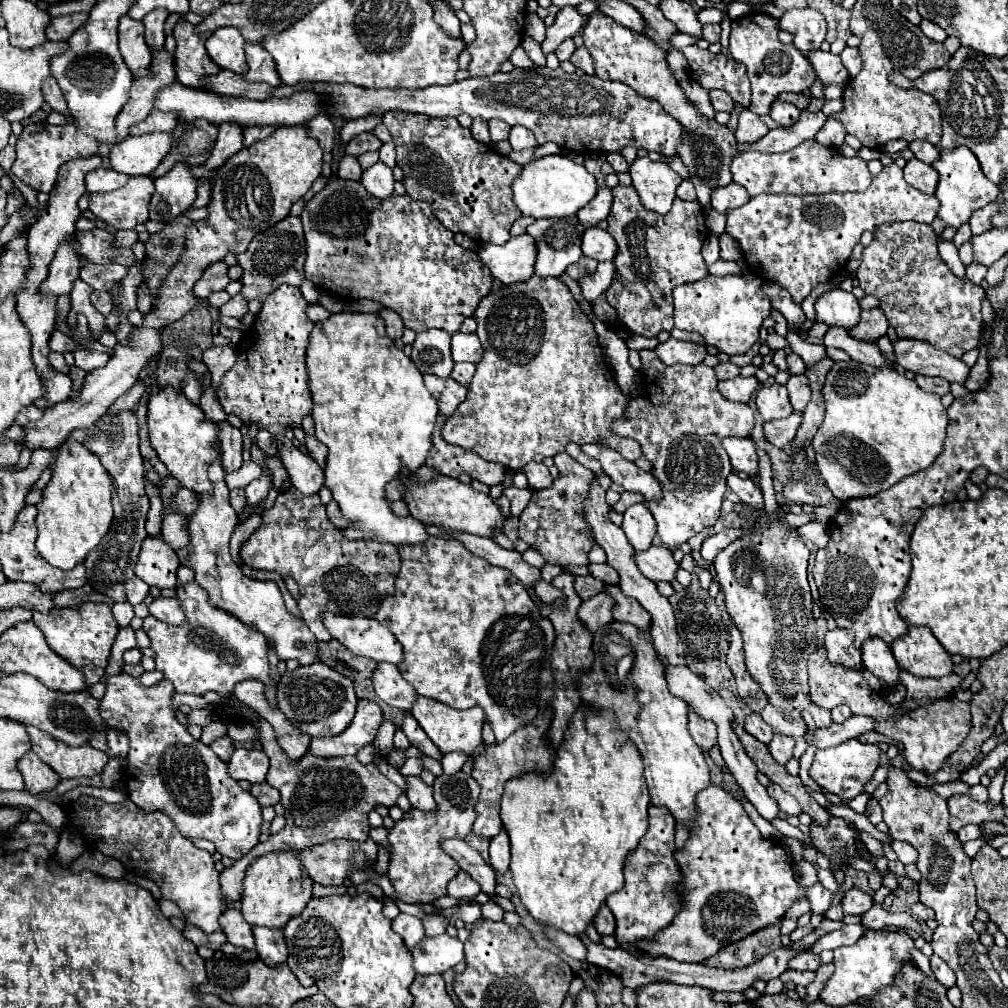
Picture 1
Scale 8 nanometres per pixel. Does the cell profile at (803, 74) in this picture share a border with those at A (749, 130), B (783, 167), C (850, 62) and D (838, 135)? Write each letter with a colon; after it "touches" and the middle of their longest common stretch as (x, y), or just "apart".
A: touches (753, 112)
B: apart
C: apart
D: apart

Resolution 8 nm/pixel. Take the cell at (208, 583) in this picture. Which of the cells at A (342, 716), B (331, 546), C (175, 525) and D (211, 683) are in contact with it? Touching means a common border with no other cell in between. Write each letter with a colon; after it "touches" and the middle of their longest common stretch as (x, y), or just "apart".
A: touches (309, 663)
B: touches (309, 629)
C: touches (188, 535)
D: touches (231, 613)

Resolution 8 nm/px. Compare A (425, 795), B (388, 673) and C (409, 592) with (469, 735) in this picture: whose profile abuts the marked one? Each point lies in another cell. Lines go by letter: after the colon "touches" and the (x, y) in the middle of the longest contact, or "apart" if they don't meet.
A: apart
B: touches (412, 703)
C: touches (455, 707)

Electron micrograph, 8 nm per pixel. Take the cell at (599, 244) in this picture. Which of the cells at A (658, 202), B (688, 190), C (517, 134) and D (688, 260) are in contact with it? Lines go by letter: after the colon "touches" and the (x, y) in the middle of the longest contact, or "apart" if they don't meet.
A: apart
B: apart
C: apart
D: touches (614, 241)

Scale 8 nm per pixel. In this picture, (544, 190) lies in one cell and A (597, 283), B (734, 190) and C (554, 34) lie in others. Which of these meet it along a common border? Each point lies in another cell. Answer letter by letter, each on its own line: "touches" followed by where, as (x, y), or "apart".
A: apart
B: apart
C: apart

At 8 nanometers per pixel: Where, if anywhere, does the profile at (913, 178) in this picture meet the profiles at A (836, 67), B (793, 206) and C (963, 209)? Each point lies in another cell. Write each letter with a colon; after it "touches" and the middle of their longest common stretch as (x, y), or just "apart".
A: apart
B: touches (914, 187)
C: touches (937, 179)

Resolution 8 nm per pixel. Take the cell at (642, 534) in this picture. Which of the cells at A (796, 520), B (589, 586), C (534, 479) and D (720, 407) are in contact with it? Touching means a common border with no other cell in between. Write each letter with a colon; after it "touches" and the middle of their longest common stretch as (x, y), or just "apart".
A: apart
B: apart
C: apart
D: touches (652, 516)

